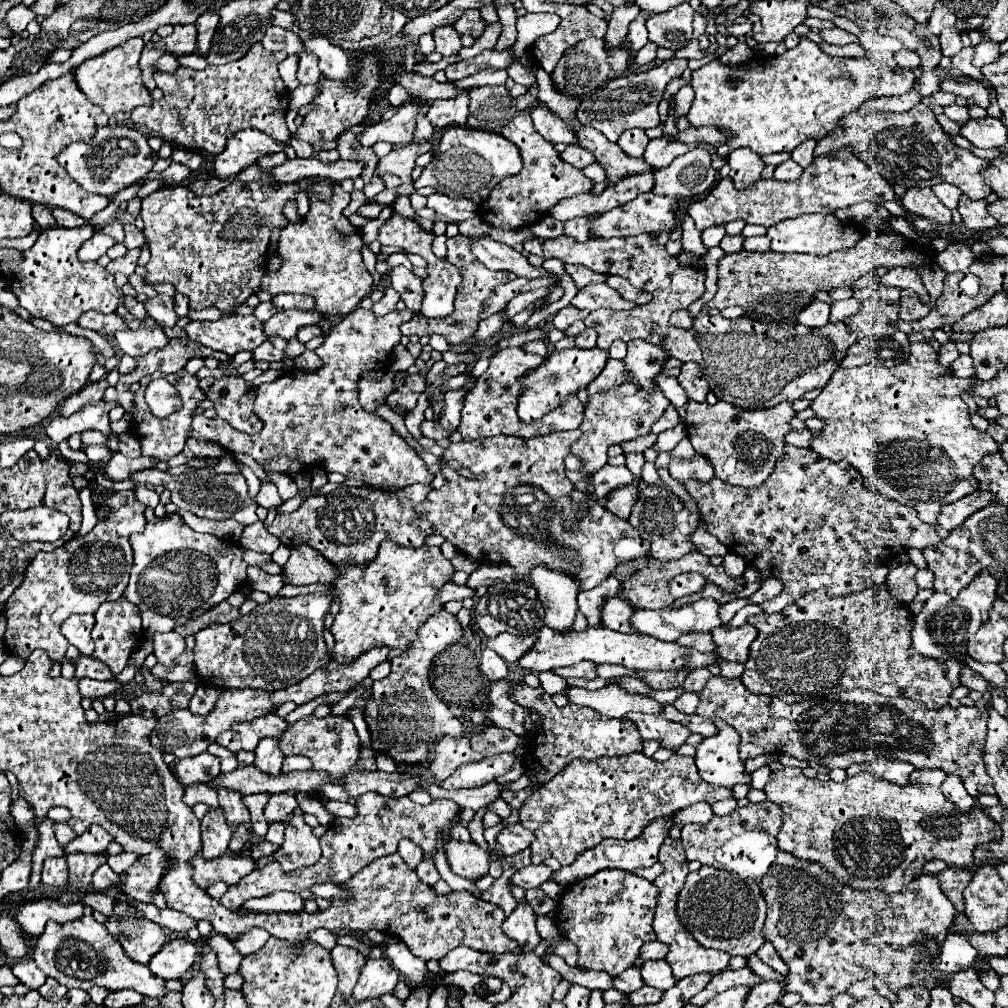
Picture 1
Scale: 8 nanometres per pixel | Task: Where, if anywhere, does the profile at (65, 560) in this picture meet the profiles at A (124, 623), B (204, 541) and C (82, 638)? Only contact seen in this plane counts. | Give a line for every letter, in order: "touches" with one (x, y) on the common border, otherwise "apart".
A: touches (105, 601)
B: touches (132, 556)
C: touches (65, 620)

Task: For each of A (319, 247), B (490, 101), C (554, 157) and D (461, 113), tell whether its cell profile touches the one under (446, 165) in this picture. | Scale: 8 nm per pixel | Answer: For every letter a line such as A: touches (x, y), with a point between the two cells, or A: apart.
A: apart
B: touches (482, 130)
C: touches (509, 175)
D: touches (453, 125)

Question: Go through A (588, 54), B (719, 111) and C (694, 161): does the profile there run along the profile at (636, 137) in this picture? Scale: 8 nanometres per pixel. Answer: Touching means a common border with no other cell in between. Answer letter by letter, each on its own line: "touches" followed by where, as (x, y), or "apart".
A: apart
B: apart
C: apart

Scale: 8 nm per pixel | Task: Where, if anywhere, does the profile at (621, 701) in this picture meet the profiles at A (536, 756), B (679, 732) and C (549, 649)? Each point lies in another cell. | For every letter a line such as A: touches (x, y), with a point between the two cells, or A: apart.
A: touches (595, 710)
B: touches (641, 712)
C: apart

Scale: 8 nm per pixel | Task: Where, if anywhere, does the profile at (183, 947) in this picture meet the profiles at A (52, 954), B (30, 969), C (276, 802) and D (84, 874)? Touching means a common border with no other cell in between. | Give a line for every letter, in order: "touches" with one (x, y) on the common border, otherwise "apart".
A: touches (154, 974)
B: apart
C: apart
D: apart

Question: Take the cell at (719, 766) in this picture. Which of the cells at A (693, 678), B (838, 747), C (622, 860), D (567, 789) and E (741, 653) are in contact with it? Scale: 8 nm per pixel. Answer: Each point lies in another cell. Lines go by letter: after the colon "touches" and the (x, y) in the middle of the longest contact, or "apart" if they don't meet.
A: apart
B: touches (735, 730)
C: apart
D: touches (705, 780)
E: apart

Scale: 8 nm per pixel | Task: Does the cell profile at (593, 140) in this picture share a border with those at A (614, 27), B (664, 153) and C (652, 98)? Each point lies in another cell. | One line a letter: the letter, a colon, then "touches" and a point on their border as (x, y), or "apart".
A: apart
B: touches (647, 164)
C: touches (597, 130)

